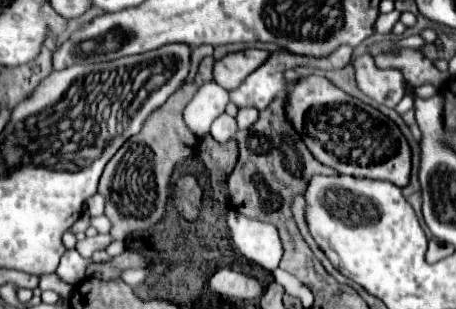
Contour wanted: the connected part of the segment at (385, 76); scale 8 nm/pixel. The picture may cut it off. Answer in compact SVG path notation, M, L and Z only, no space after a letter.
M360 55L354 61L354 69L356 69L358 87L366 95L370 95L374 101L378 101L386 107L396 107L398 101L404 97L406 81L402 77L402 71L378 69L374 65L372 55Z

